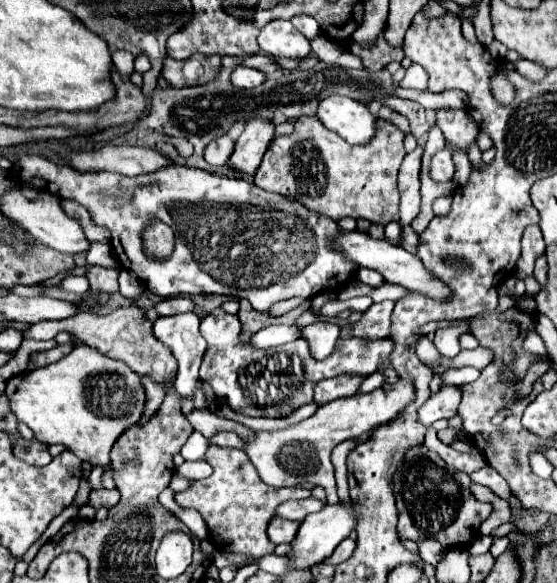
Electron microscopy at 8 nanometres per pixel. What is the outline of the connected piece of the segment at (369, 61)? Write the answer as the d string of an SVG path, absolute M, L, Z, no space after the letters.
M380 35L380 37L378 37L378 43L376 43L372 49L362 49L362 47L360 47L360 57L362 57L362 63L364 63L366 69L370 69L370 71L380 71L380 69L384 69L384 65L390 63L390 61L402 61L404 53L402 53L402 49L392 49L392 47L384 41L384 37Z

